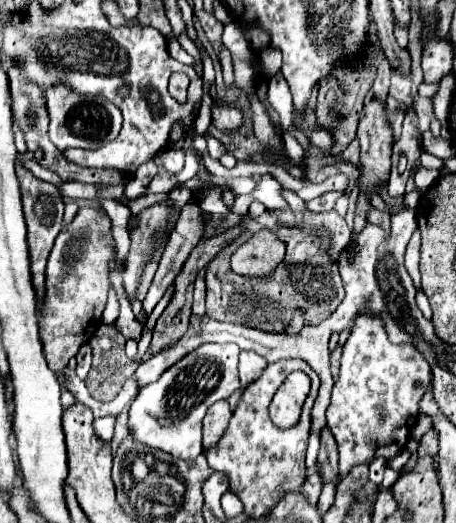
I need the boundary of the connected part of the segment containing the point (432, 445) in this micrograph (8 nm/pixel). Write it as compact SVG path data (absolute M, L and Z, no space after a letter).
M428 431L422 439L420 439L420 447L418 447L418 455L434 455L438 453L438 435Z

